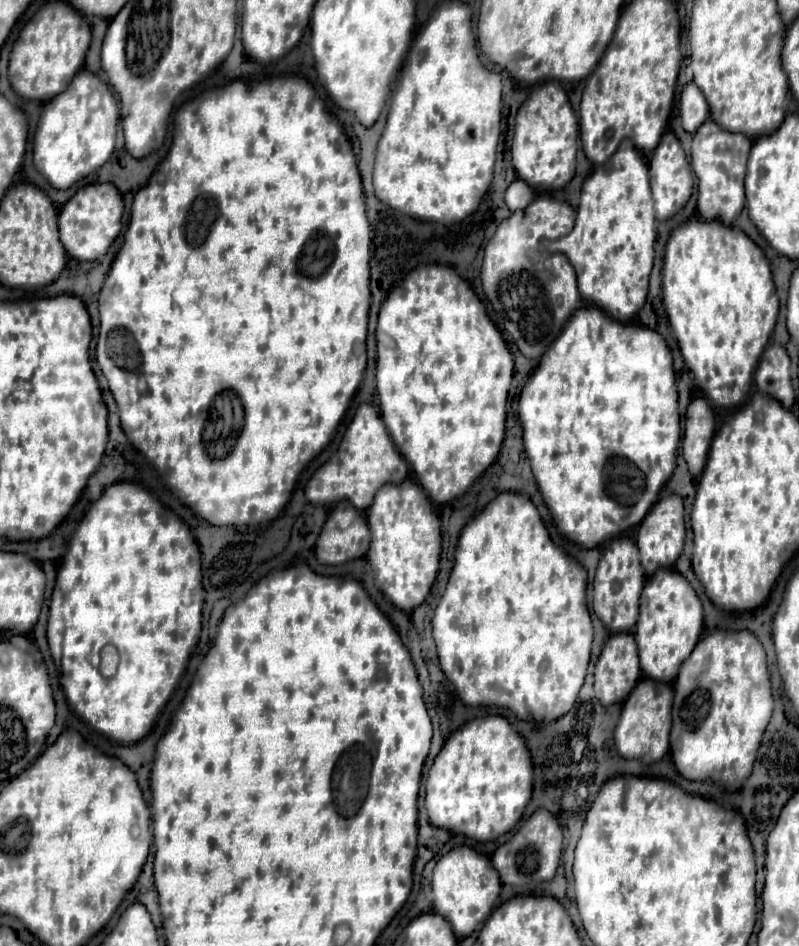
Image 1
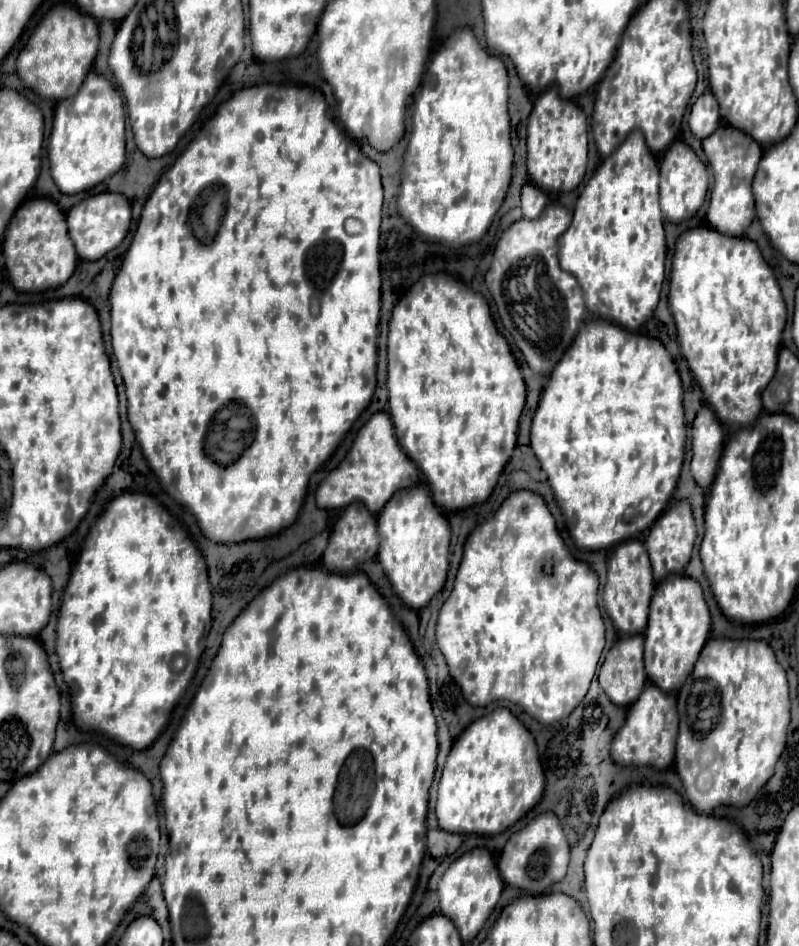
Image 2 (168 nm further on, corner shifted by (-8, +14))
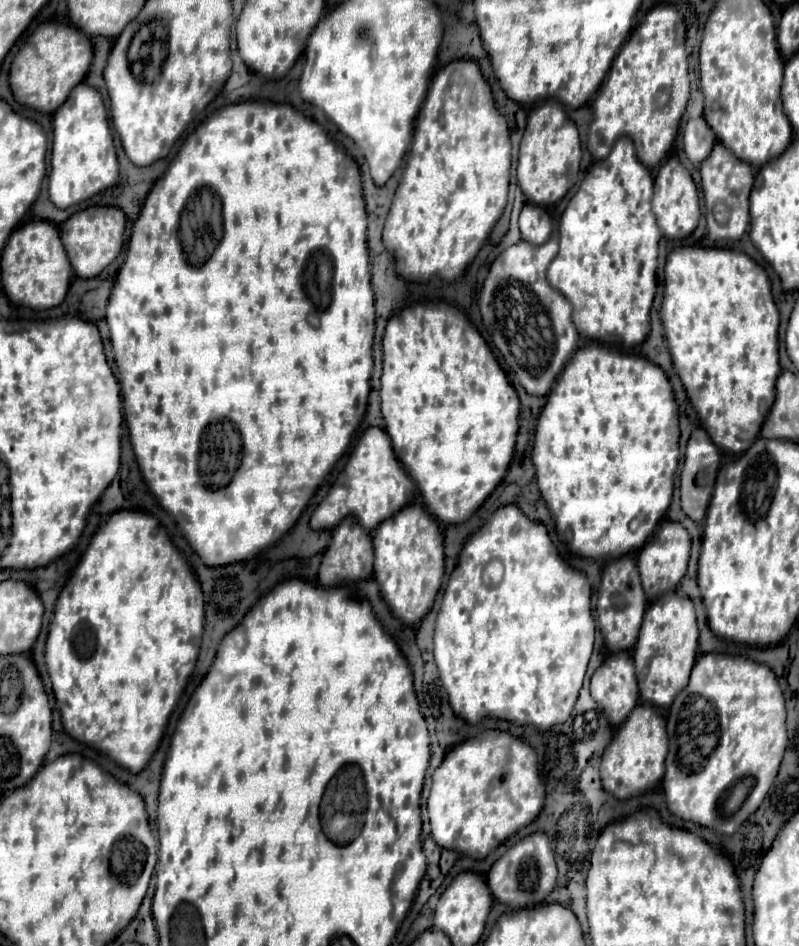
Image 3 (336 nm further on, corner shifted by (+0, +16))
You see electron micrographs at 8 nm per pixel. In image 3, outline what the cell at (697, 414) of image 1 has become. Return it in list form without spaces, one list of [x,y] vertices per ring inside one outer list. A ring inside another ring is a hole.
[[[696,428],[688,440],[686,446],[686,460],[684,460],[684,468],[680,474],[680,504],[682,504],[682,512],[694,520],[694,522],[704,522],[710,498],[712,498],[712,488],[716,482],[716,472],[720,468],[720,452],[714,446],[714,442],[710,440],[710,436],[702,430]]]

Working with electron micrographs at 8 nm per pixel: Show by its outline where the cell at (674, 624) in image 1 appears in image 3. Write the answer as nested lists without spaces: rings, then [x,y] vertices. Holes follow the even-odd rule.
[[[668,594],[652,602],[644,616],[638,642],[632,650],[640,698],[650,706],[670,708],[674,698],[688,686],[696,654],[698,654],[698,626],[692,600],[678,594]]]

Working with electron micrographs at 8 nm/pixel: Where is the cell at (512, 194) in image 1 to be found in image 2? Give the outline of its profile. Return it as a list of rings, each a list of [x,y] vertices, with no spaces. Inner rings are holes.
[[[524,184],[524,188],[522,188],[522,204],[520,204],[520,208],[524,212],[524,218],[528,218],[528,220],[538,218],[546,204],[548,204],[548,196],[538,186]]]

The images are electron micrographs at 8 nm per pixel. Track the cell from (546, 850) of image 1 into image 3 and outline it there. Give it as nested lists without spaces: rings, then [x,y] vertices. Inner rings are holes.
[[[544,832],[530,834],[514,844],[488,872],[488,888],[494,898],[514,910],[538,906],[556,886],[556,862],[550,848],[550,838]]]

